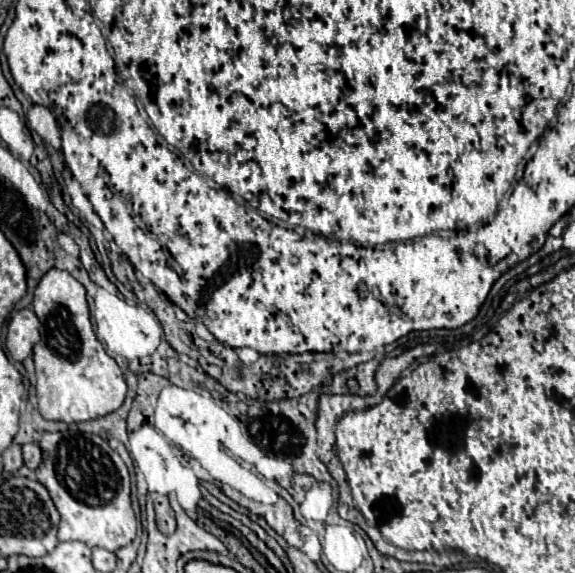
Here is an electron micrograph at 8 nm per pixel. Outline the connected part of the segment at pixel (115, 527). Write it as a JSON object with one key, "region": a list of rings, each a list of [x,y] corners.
{"region":[[[46,432],[40,440],[42,448],[42,464],[36,470],[36,478],[48,488],[50,498],[54,500],[60,512],[60,526],[58,526],[58,540],[80,540],[90,548],[100,546],[110,552],[120,550],[122,546],[130,544],[136,536],[136,516],[130,506],[130,476],[128,468],[118,456],[116,450],[108,446],[108,442],[96,434],[78,434],[78,448],[76,436],[68,432]]]}

